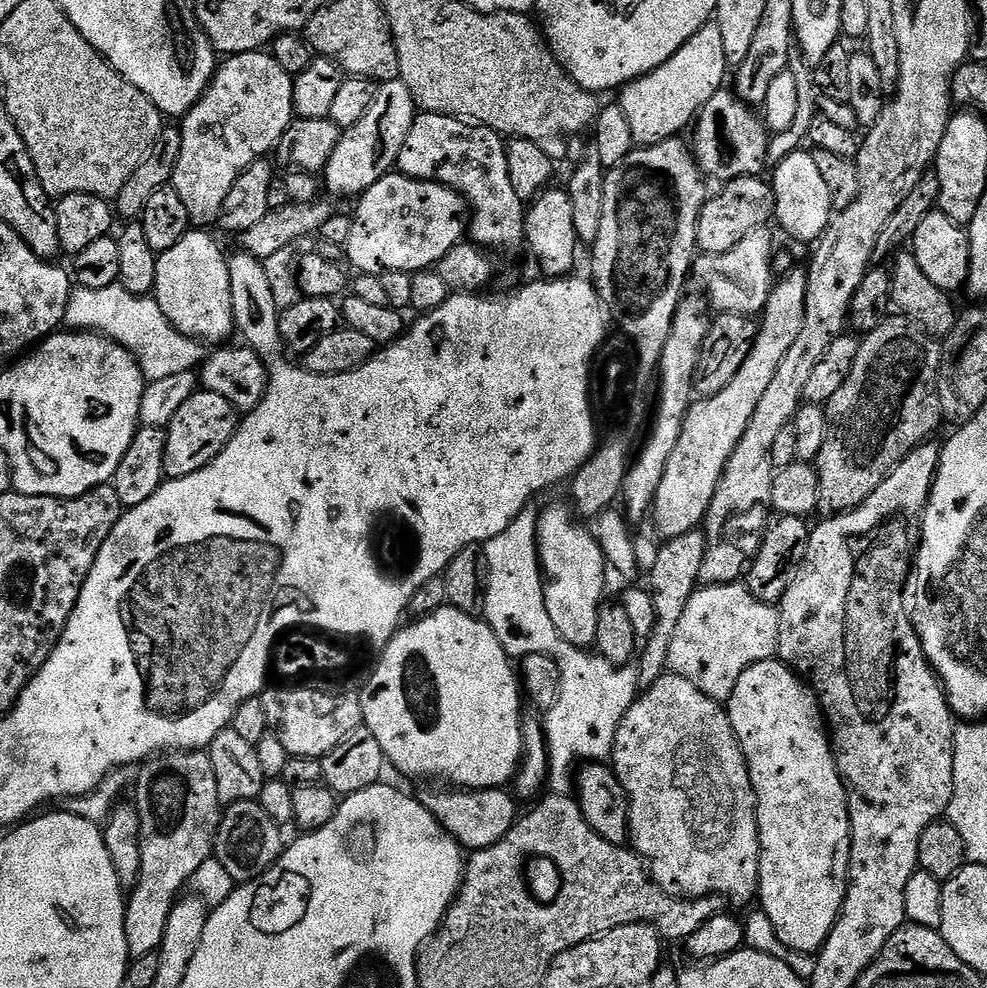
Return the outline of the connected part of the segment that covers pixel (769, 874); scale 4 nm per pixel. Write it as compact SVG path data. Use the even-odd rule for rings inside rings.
M773 658L750 666L750 670L746 670L746 674L742 674L742 678L738 678L738 686L734 686L734 694L726 702L726 711L730 726L738 738L742 754L746 758L750 782L756 795L756 821L760 831L759 907L766 914L766 918L770 918L770 922L774 922L774 930L778 930L778 938L782 938L782 942L786 942L786 946L790 946L790 950L798 950L809 954L819 953L821 946L830 934L830 930L836 925L836 919L840 917L844 899L848 897L848 863L850 862L850 850L852 849L848 791L844 788L844 779L840 777L840 772L836 769L830 732L826 727L824 711L820 709L820 699L787 664L783 664L778 658Z

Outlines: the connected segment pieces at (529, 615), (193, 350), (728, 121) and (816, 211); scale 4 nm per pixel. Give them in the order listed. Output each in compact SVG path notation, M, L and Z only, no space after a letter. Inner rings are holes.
M527 504L494 538L484 545L488 585L484 588L482 619L494 630L498 642L510 658L523 658L530 654L546 654L558 662L562 686L558 702L543 717L544 733L548 743L547 791L554 796L572 796L574 777L582 762L604 762L611 757L618 734L618 726L636 701L640 683L635 667L617 666L587 648L575 648L554 630L550 613L546 610L544 575L540 572L540 559L536 549L541 505Z
M118 282L102 290L73 287L64 324L69 329L94 332L120 344L136 357L148 382L199 369L206 355L205 345L181 334L162 314L156 299L151 295L132 296Z
M732 90L718 91L706 102L694 121L690 139L692 155L705 177L727 182L743 176L758 176L765 171L770 133L763 119L752 112L755 111Z
M800 149L790 154L785 161L775 165L772 177L773 192L775 194L775 221L796 242L814 244L828 228L834 215L830 202L830 190L815 165L812 152Z

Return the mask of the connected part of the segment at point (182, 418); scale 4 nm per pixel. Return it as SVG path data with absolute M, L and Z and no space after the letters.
M198 390L186 402L182 402L182 407L178 414L174 414L172 421L168 423L166 429L166 456L164 458L164 474L169 480L186 478L198 470L202 470L230 442L230 438L235 434L238 427L238 413L226 398L219 394Z

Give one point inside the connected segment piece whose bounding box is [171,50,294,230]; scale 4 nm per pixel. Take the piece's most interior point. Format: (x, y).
(246, 108)

